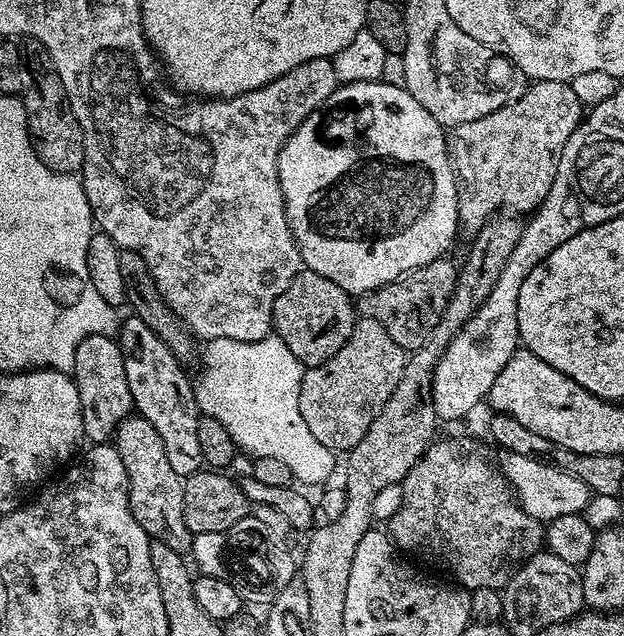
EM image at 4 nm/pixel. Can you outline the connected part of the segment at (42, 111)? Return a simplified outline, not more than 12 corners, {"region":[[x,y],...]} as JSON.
{"region":[[27,44],[26,121],[53,171],[81,172],[84,133],[46,46]]}

